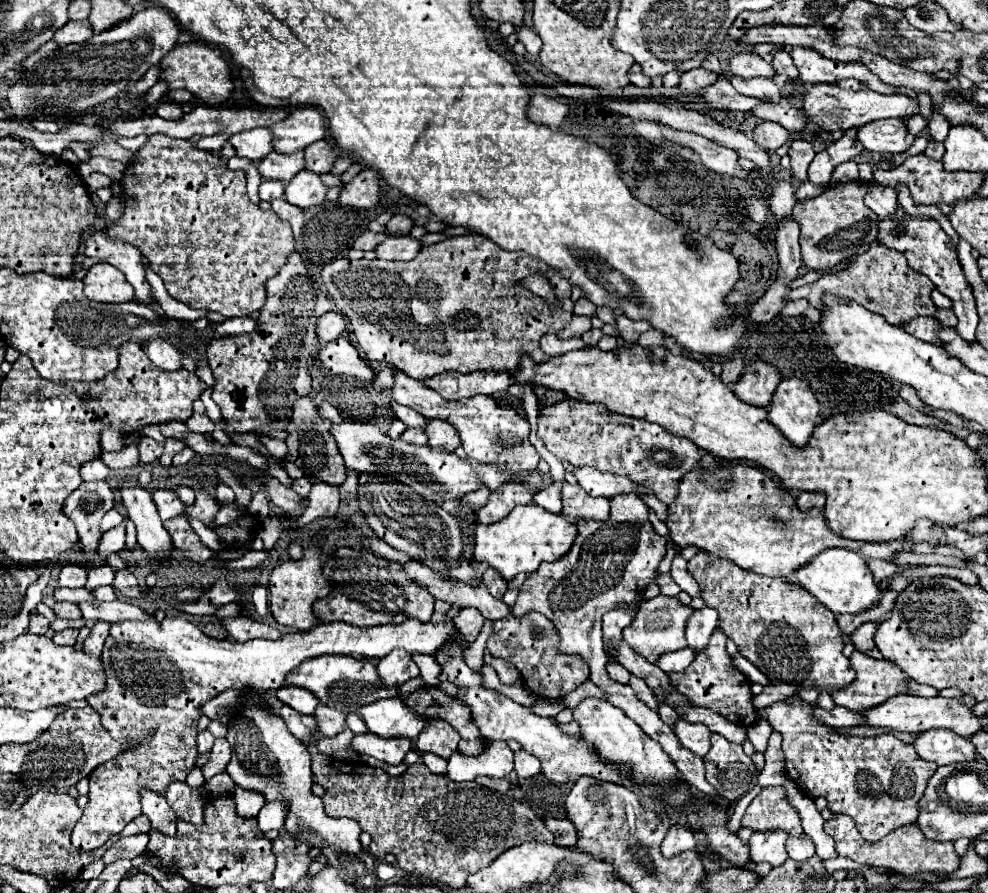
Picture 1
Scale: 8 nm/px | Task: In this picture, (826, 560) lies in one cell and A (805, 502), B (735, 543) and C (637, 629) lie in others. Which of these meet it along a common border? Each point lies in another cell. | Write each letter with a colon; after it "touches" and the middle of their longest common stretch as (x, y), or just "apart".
A: apart
B: touches (825, 550)
C: apart

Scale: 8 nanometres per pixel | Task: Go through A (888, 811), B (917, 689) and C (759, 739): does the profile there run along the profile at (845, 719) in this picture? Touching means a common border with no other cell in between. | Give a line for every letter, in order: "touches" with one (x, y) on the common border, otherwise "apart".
A: touches (819, 722)
B: apart
C: apart

